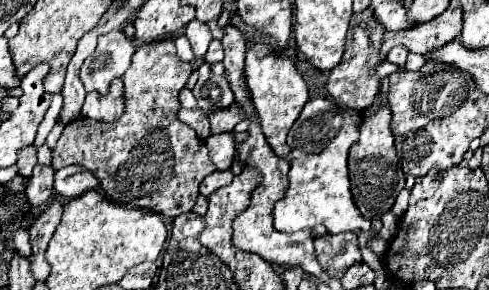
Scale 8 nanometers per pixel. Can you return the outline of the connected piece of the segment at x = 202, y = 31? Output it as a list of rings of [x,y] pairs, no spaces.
[[[193,19],[193,21],[185,27],[185,37],[189,39],[195,57],[197,57],[197,59],[203,59],[203,55],[207,53],[209,43],[211,43],[211,39],[213,39],[207,23],[201,23],[201,21]]]

